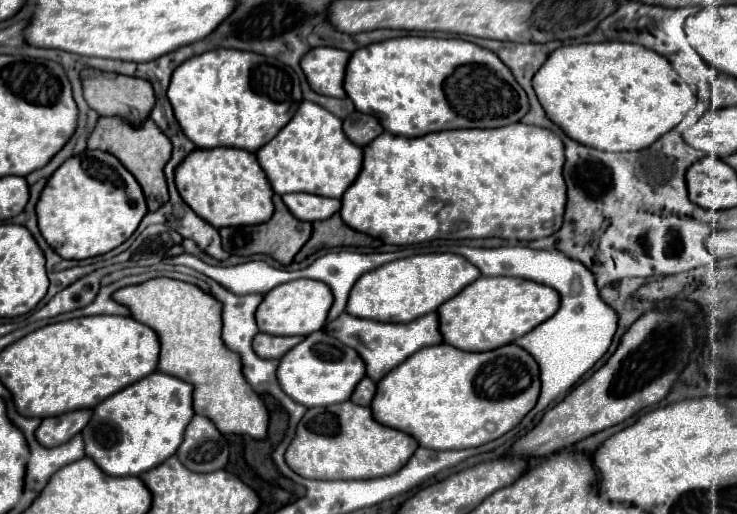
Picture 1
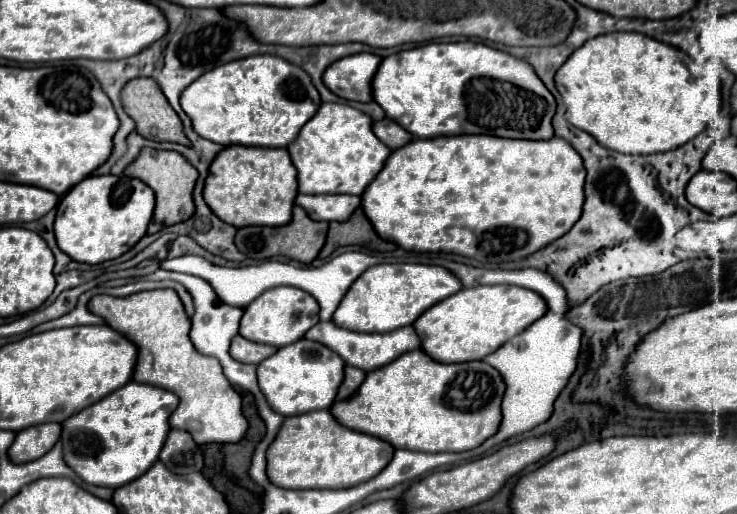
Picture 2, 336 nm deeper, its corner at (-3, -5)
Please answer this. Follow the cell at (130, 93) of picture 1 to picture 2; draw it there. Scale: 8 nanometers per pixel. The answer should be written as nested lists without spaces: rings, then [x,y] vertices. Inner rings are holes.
[[[133,78],[133,80],[129,80],[121,90],[121,102],[123,102],[125,112],[133,118],[135,130],[141,136],[157,140],[157,142],[187,144],[187,138],[183,134],[183,124],[179,120],[179,116],[175,114],[175,110],[169,106],[161,88],[155,84],[155,80],[151,80],[151,78]]]

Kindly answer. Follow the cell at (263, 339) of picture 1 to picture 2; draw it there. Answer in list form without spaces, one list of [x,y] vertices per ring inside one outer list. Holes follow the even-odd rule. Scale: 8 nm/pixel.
[[[235,336],[233,342],[231,342],[231,356],[239,362],[245,362],[245,364],[259,364],[263,362],[265,358],[273,356],[277,352],[275,346],[267,346],[267,344],[257,344],[257,342],[251,342],[243,336]]]

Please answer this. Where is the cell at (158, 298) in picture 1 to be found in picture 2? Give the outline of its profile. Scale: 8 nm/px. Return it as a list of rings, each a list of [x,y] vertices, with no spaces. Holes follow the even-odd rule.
[[[175,290],[137,292],[125,298],[99,294],[91,298],[89,310],[137,344],[139,360],[133,372],[135,382],[155,384],[179,396],[181,404],[169,420],[173,428],[191,432],[197,444],[239,442],[245,436],[249,424],[241,412],[241,396],[229,384],[219,360],[195,350],[189,338],[191,318],[185,314]]]

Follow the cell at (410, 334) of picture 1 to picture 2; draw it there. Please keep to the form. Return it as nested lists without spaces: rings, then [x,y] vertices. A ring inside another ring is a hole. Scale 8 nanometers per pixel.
[[[319,322],[307,332],[307,338],[315,340],[315,342],[321,342],[321,344],[327,344],[327,348],[331,348],[333,352],[339,352],[339,356],[343,356],[343,360],[349,366],[361,368],[363,372],[377,370],[377,368],[393,362],[395,358],[399,358],[403,352],[411,352],[415,348],[421,348],[419,336],[415,334],[413,326],[403,326],[403,328],[397,328],[393,332],[385,332],[385,334],[363,334],[363,332],[353,332],[353,330],[339,328],[333,322],[331,324]]]

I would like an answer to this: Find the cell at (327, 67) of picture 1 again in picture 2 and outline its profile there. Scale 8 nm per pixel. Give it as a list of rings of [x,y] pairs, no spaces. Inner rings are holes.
[[[351,54],[335,60],[323,72],[323,84],[343,100],[371,102],[371,78],[381,58],[375,54]]]

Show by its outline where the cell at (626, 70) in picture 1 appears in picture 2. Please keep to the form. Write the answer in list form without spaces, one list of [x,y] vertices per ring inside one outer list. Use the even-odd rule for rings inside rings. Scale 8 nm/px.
[[[611,32],[587,40],[555,72],[555,86],[565,102],[565,118],[591,134],[601,146],[621,154],[657,154],[673,150],[703,132],[713,114],[721,110],[719,78],[707,76],[681,50],[637,32]]]

